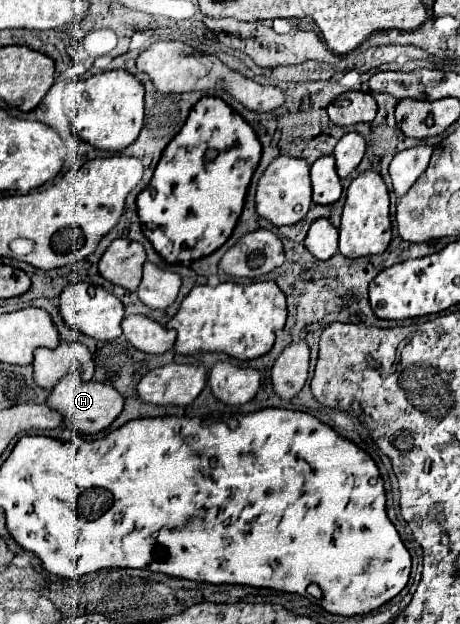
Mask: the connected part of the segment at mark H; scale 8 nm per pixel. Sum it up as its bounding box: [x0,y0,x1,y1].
[48,373,124,435]

